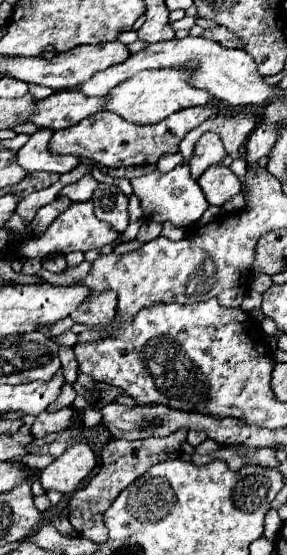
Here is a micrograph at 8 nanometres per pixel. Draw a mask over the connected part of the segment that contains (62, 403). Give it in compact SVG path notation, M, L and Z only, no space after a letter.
M65 384L63 388L61 389L61 394L57 398L53 404L50 404L47 407L47 411L49 412L56 412L57 410L63 408L63 407L70 407L73 404L73 401L76 398L76 392L72 385Z

